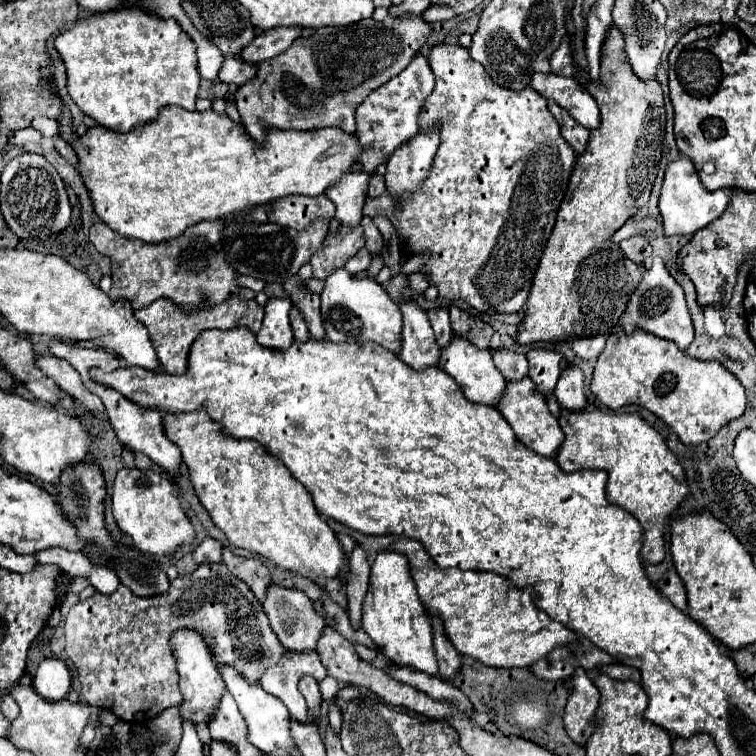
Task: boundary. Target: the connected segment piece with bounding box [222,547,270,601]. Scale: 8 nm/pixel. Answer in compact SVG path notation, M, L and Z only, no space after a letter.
M224 547L224 551L222 551L222 561L228 565L230 573L234 573L234 577L238 577L244 583L248 583L252 593L262 601L262 597L266 593L266 587L270 583L268 569L264 567L264 563L258 561L258 559L244 561L244 557L234 555L228 547Z

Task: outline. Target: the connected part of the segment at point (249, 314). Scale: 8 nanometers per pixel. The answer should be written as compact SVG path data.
M234 295L234 297L228 297L226 301L222 301L220 305L208 305L206 309L186 311L180 305L176 305L174 301L162 297L162 299L156 299L154 303L150 303L148 307L134 311L134 317L148 329L148 335L150 335L150 341L154 345L154 351L156 351L156 357L160 361L162 371L170 373L170 375L180 375L186 371L186 357L190 351L190 345L194 343L194 339L198 337L200 331L248 327L252 333L258 333L258 329L262 325L264 309L256 301L238 299Z

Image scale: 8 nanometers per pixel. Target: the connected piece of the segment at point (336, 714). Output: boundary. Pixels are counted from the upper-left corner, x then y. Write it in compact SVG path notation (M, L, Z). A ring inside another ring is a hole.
M332 697L330 703L328 703L328 721L330 721L332 729L338 733L338 731L340 731L342 717L340 717L340 709L338 709L338 705L334 705L334 697Z

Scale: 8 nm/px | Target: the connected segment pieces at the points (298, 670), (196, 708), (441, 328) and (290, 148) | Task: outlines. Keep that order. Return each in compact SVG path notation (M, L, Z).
M286 649L286 657L282 657L278 665L266 669L260 677L260 685L268 693L278 697L288 707L290 715L298 721L312 721L312 717L308 715L306 701L298 691L298 677L302 677L304 671L300 659L308 659L308 655L314 657L316 653L290 653L290 649Z
M194 629L174 631L174 637L170 637L170 645L174 645L174 659L176 659L178 675L180 675L180 691L184 697L180 715L182 715L182 719L190 719L196 725L206 723L212 717L212 713L216 711L218 699L224 691L224 681L212 661L212 655L210 655L204 639L198 637L198 633L194 633Z
M434 307L434 309L428 309L428 319L430 319L430 325L436 333L436 341L440 347L444 347L450 337L452 337L452 327L450 327L450 319L448 319L448 309L446 307Z
M162 107L156 121L152 123L144 123L134 127L128 133L116 133L116 131L108 131L104 127L92 127L88 129L86 135L78 137L78 143L74 145L74 151L80 159L78 171L88 187L88 191L92 193L92 201L94 201L94 211L98 213L98 217L116 233L124 235L124 237L134 237L134 239L142 239L146 243L160 243L160 241L168 241L172 237L178 237L184 229L188 229L188 225L196 225L202 221L216 221L228 213L240 213L246 207L256 207L286 195L306 195L306 197L318 197L324 195L330 187L338 185L340 179L352 169L352 165L358 161L358 153L362 153L362 147L358 145L358 137L356 133L342 133L342 129L314 129L314 131L280 131L280 129L270 129L270 133L266 133L266 145L254 145L254 141L250 141L246 129L242 123L232 121L228 115L220 115L212 109L208 111L186 111L182 107Z

